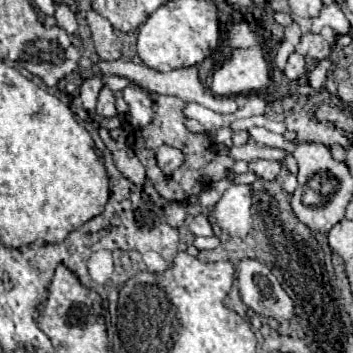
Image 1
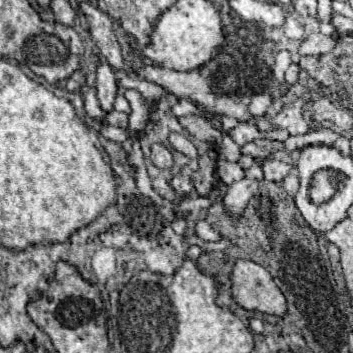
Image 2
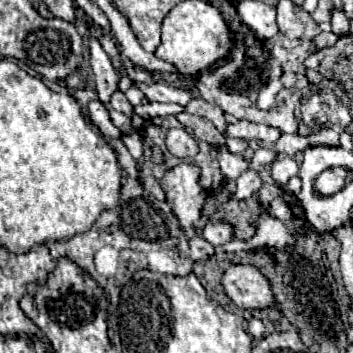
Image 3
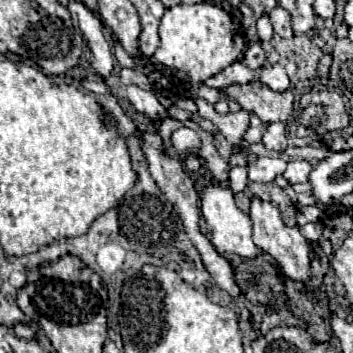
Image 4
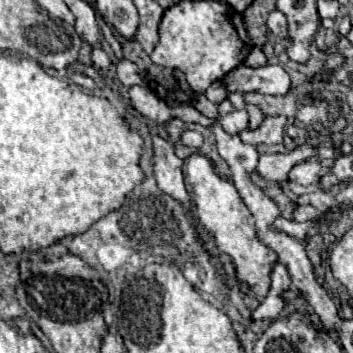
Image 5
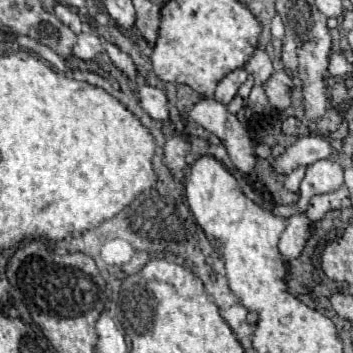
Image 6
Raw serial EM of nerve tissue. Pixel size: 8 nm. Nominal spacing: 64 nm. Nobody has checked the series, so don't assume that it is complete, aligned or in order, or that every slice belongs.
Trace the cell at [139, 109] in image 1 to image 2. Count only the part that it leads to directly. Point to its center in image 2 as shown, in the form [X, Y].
[140, 109]

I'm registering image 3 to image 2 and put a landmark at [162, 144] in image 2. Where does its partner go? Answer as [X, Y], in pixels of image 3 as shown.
[162, 144]

